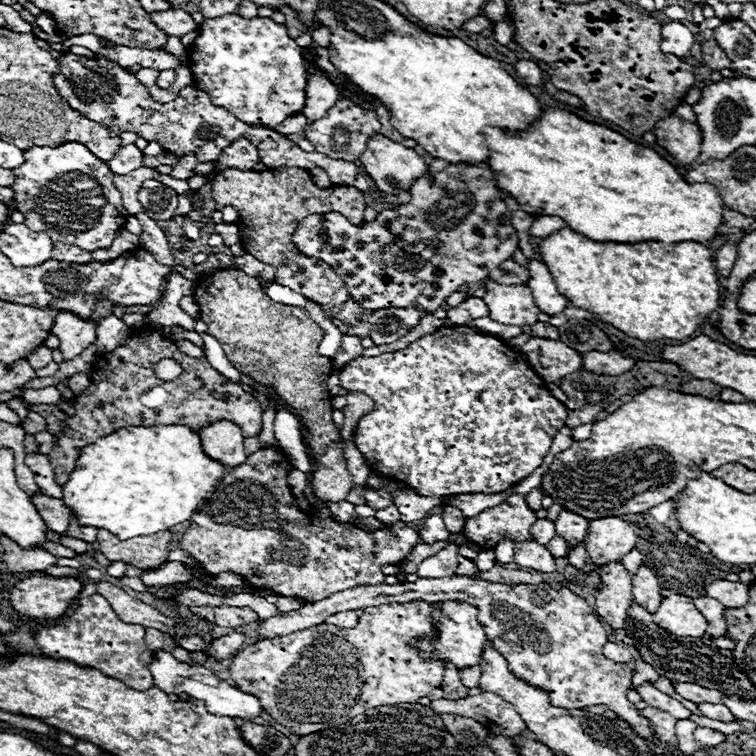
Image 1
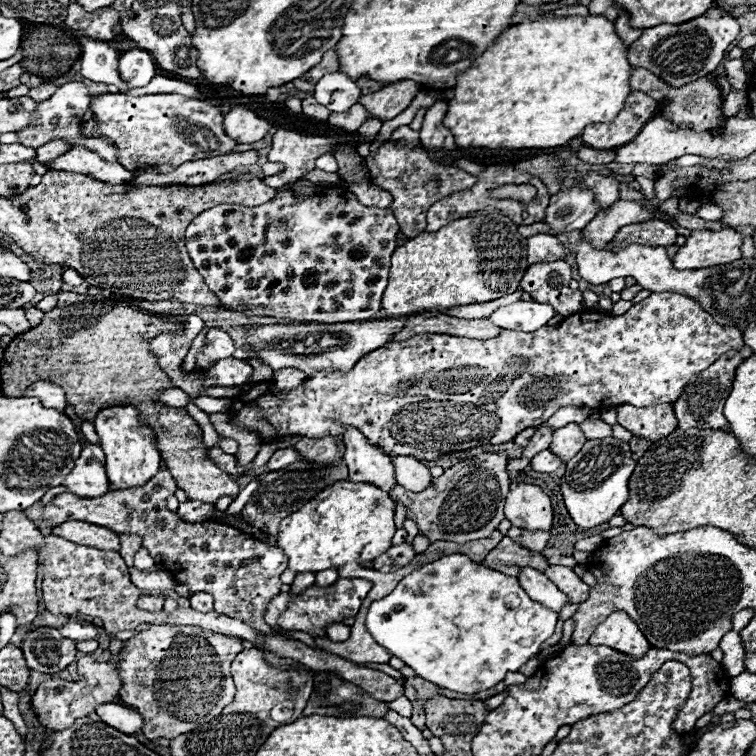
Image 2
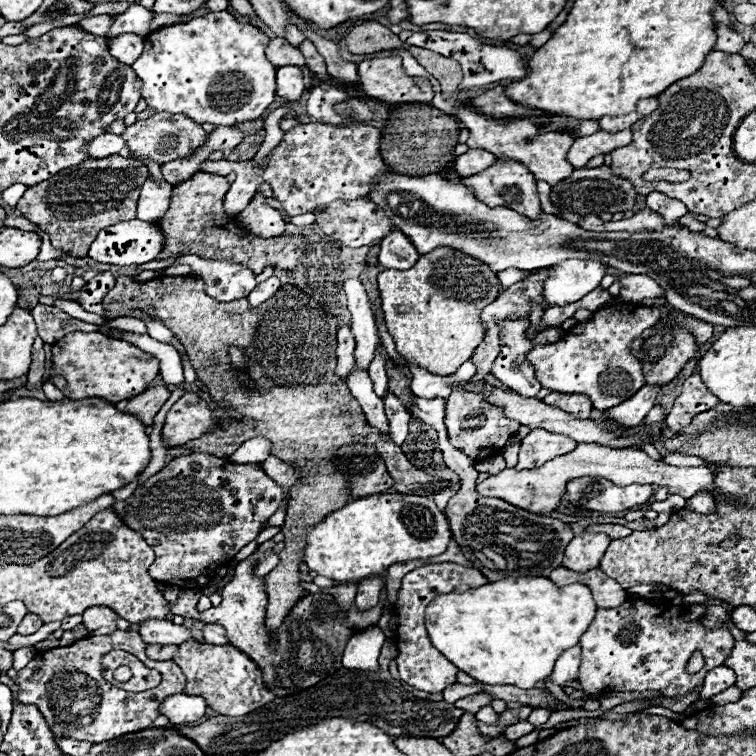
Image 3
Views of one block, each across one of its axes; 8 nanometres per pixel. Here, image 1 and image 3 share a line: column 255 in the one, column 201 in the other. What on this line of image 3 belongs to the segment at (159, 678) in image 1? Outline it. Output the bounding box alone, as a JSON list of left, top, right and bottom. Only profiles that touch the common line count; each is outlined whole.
[160,694,206,724]

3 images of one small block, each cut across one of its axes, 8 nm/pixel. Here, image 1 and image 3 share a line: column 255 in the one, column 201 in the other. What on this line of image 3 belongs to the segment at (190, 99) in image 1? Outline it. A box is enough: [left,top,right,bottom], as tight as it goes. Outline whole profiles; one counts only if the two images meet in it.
[122,112,206,164]

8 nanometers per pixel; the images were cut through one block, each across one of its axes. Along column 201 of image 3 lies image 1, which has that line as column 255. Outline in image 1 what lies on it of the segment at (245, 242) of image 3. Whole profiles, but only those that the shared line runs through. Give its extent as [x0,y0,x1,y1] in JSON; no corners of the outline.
[212,168,366,306]

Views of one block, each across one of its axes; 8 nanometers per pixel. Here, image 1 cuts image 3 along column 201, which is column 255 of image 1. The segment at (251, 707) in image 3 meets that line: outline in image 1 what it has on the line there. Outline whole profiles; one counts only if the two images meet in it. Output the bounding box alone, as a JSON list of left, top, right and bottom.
[228,600,444,736]

